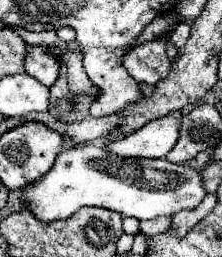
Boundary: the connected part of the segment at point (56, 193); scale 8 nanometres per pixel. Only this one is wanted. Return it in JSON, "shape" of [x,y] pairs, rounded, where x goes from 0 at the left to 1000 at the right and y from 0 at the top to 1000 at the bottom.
{"shape":[[[374,560],[374,568],[293,576],[257,607],[239,654],[194,693],[131,716],[104,739],[86,778],[149,833],[149,848],[167,848],[194,872],[221,872],[248,856],[320,848],[374,802],[482,809],[482,817],[536,825],[545,840],[599,840],[617,856],[680,856],[680,848],[716,848],[752,833],[797,833],[824,809],[887,809],[914,770],[923,770],[923,739],[905,716],[905,685],[860,646],[770,638],[752,623],[680,623],[680,615],[536,615],[500,599],[482,576]]]}

